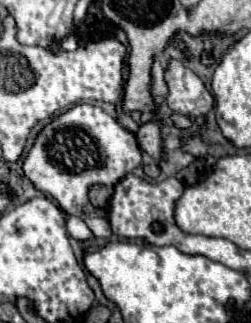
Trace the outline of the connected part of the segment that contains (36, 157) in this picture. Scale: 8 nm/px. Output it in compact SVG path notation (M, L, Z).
M80 103L42 129L24 161L24 173L36 185L36 189L58 201L58 205L68 215L84 219L84 223L92 229L96 237L108 239L112 237L112 233L106 213L102 209L96 209L88 201L88 187L112 187L140 163L142 155L138 151L136 137L126 131L116 119L104 113L102 107Z

